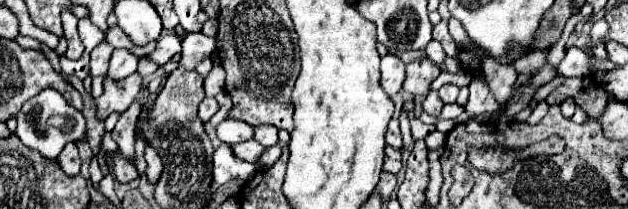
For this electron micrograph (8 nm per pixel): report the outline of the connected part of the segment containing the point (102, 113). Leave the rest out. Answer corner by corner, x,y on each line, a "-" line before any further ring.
132,73
130,77
122,81
114,81
110,77
104,79
104,95
96,99
98,103
98,117
106,119
112,111
124,111
130,107
132,101
136,101
138,93
142,89
142,75

